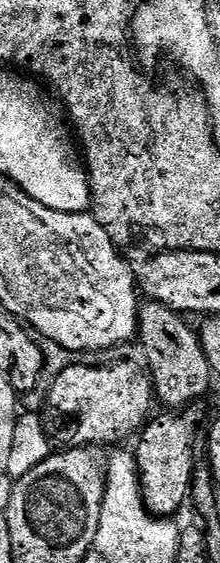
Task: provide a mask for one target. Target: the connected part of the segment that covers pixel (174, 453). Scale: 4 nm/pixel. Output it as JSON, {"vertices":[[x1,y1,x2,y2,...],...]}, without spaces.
{"vertices":[[168,411,165,417,153,416,139,434,140,446,134,449,136,467,140,475,140,493,144,497,144,505,148,512,154,517,175,518,177,516,175,513,183,507,188,492,189,497,193,492,192,468,196,465,196,425,190,418,183,417,180,413,183,412]]}

